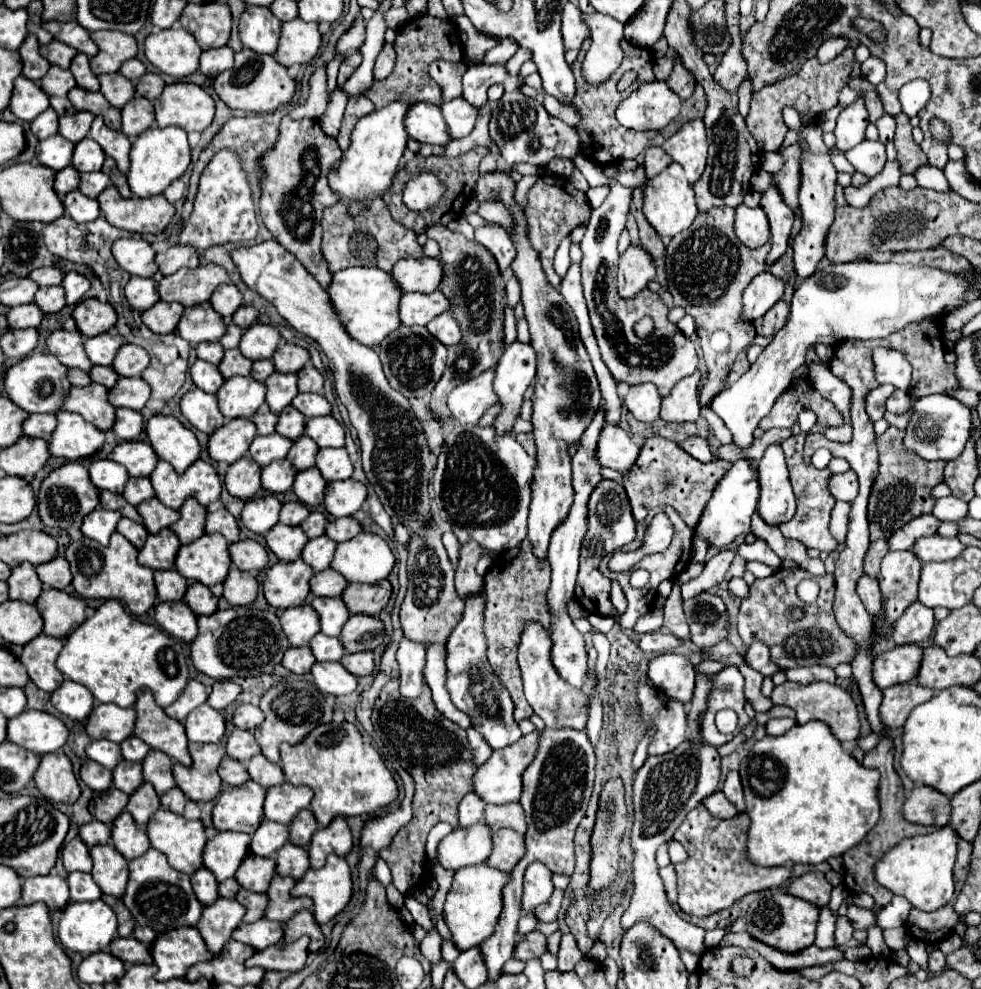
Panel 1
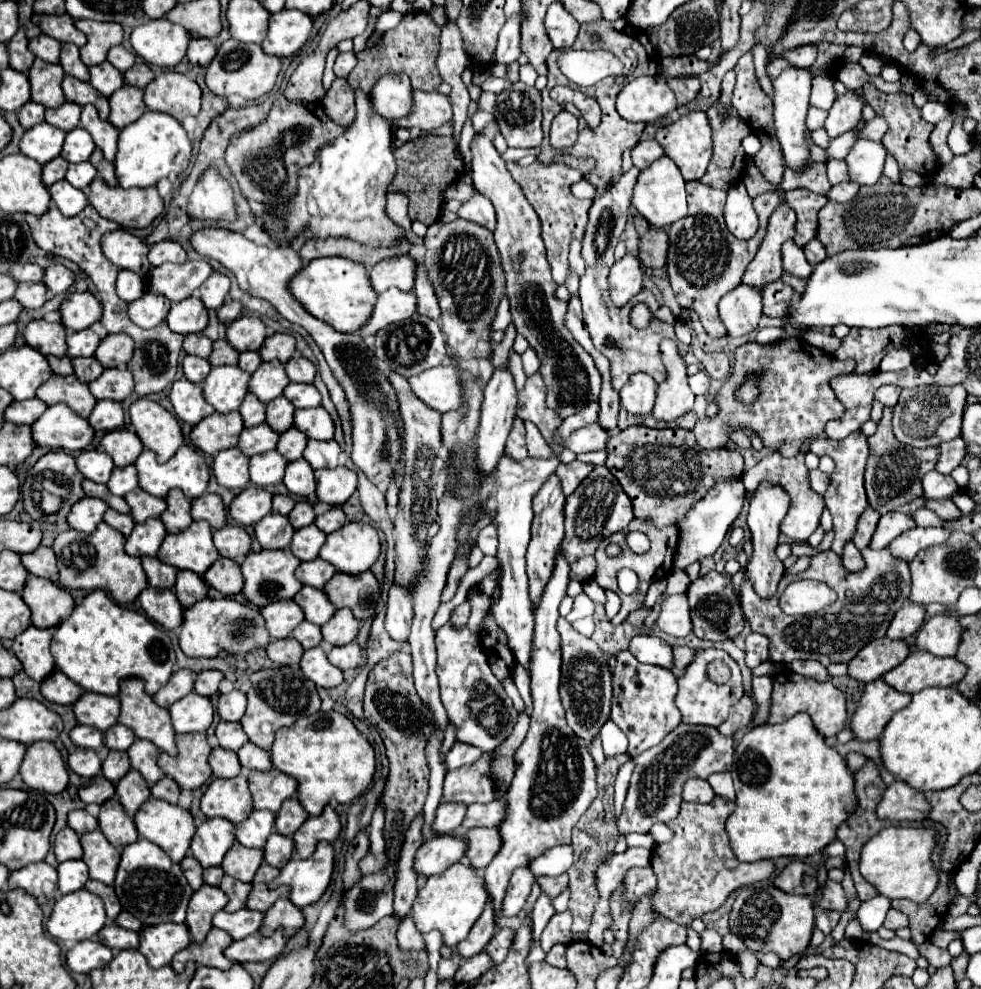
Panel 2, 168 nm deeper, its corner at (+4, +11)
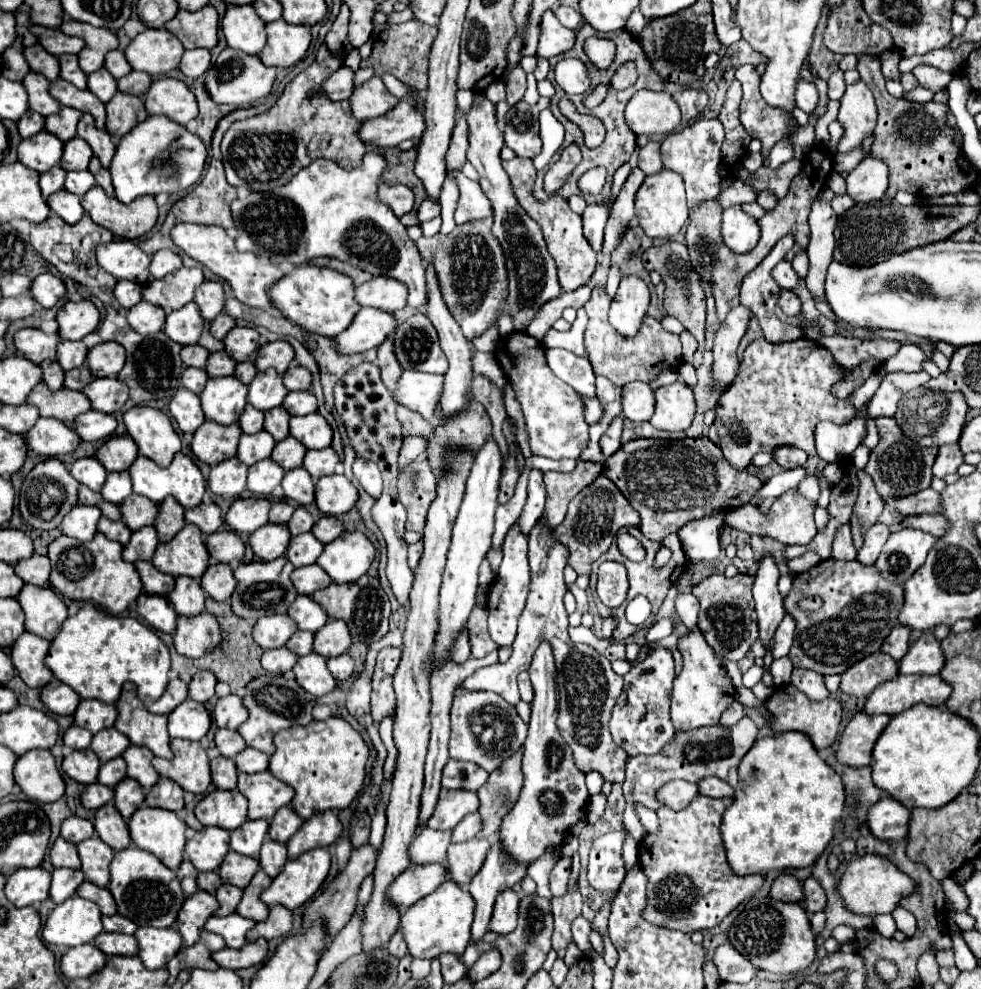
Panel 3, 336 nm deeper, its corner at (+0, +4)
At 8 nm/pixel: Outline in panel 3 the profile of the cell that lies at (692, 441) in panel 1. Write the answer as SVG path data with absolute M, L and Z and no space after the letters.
M758 338L744 350L738 378L718 398L716 420L708 438L722 448L726 460L738 470L748 468L754 454L774 452L780 446L794 446L814 456L814 426L822 420L846 424L856 414L850 400L836 400L830 394L832 384L842 378L844 372L836 368L832 354L814 340L772 344Z

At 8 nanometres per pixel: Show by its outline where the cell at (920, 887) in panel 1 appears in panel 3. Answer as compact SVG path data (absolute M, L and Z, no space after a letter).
M866 854L856 860L852 860L846 866L844 876L840 878L840 894L844 896L846 906L854 914L868 914L868 916L878 916L878 914L890 914L902 898L914 894L914 888L918 888L916 880L906 876L900 868L894 866L892 860L886 860L884 856L874 856Z

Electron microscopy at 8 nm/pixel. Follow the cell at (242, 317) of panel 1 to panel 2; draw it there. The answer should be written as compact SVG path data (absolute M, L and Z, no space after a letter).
M228 299L228 301L218 309L218 321L224 323L224 325L228 325L228 323L234 321L236 317L240 317L240 313L242 313L242 305L240 305L238 301Z

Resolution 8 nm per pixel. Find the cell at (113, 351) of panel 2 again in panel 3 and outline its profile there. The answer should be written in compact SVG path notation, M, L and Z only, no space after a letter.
M102 342L88 350L88 364L96 378L114 378L126 362L126 350L114 342Z

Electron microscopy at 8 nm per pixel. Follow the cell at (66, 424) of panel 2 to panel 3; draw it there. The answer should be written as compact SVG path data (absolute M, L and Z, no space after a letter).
M40 418L26 434L26 442L34 454L56 458L74 452L82 440L74 428L68 428L60 420Z

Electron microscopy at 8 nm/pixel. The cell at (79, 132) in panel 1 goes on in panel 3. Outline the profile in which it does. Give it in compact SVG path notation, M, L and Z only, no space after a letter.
M62 108L58 114L46 118L46 130L56 134L62 142L68 142L76 136L76 124L80 120L82 112L76 108Z

